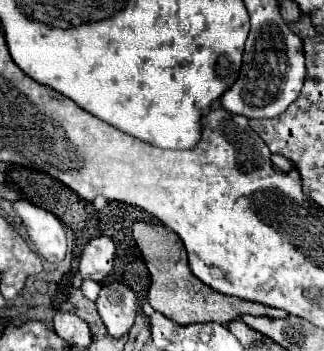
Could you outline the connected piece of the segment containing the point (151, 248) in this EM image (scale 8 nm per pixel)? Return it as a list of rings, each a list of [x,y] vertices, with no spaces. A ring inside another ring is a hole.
[[[137,222],[137,224],[133,224],[133,238],[135,238],[135,242],[145,258],[145,264],[149,268],[149,274],[151,274],[151,288],[149,288],[147,300],[153,306],[153,310],[161,312],[169,320],[173,320],[181,326],[187,326],[187,324],[205,324],[205,322],[229,324],[231,320],[237,320],[243,314],[267,316],[267,318],[285,318],[287,316],[285,310],[269,308],[269,306],[241,300],[241,298],[221,296],[219,292],[213,292],[207,284],[201,284],[201,280],[197,280],[187,266],[187,252],[183,248],[181,238],[167,226]]]

